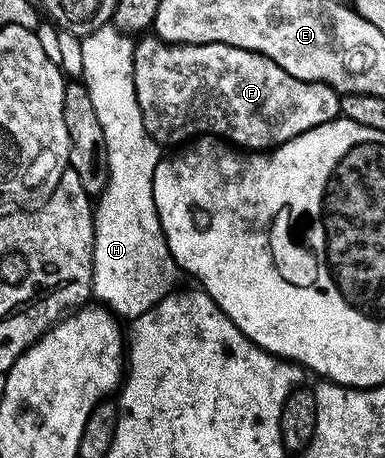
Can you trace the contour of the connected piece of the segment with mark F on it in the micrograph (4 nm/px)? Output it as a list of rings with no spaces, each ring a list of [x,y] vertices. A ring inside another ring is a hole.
[[[155,36],[141,37],[132,51],[136,99],[155,142],[184,144],[197,136],[215,136],[249,152],[267,152],[286,140],[341,117],[341,95],[325,82],[303,82],[278,68],[274,60],[230,44],[174,46]]]

